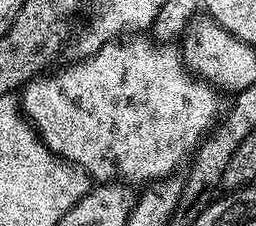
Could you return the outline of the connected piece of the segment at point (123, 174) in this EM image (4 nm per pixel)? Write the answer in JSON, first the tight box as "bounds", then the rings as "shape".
{"bounds":[22,33,221,185],"shape":[[[136,33],[102,45],[94,54],[77,60],[61,71],[53,70],[30,80],[22,89],[22,110],[54,154],[81,167],[97,184],[123,181],[128,185],[151,185],[175,176],[221,118],[221,92],[189,71],[175,42],[161,43],[147,34]]]}

